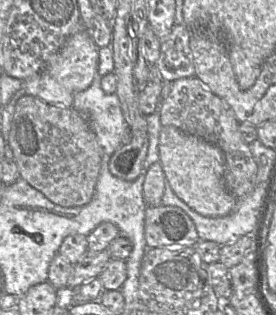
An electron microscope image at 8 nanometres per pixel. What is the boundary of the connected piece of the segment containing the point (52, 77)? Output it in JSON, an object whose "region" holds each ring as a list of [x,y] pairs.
{"region":[[[85,29],[76,32],[38,74],[21,80],[25,91],[47,103],[72,107],[74,95],[90,87],[98,75],[99,49]]]}

